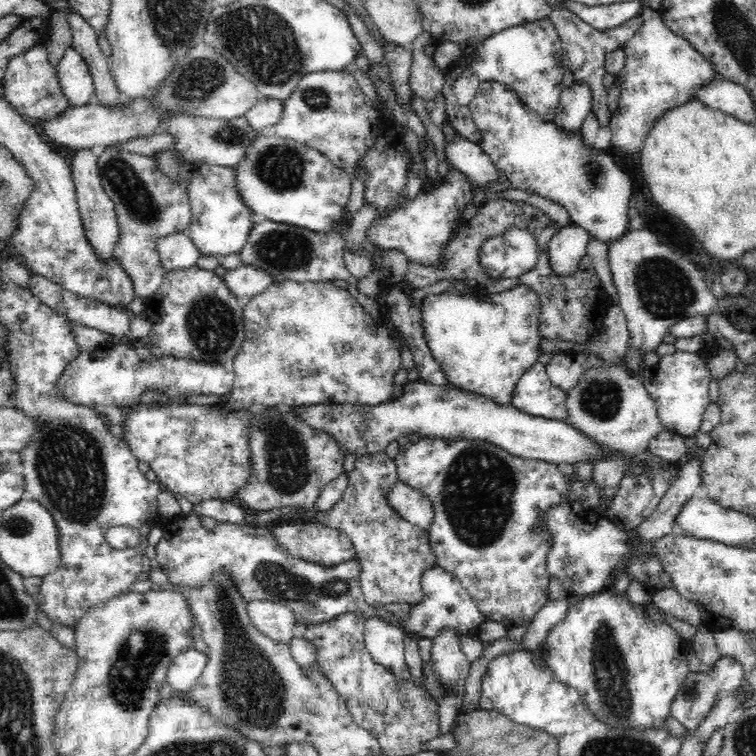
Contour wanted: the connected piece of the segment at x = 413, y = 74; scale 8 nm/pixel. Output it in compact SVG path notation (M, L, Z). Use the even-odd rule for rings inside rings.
M423 30L412 42L412 66L409 72L409 85L413 94L422 100L434 100L438 93L442 93L445 73L436 67L431 56L424 53L424 46L431 41L431 35Z

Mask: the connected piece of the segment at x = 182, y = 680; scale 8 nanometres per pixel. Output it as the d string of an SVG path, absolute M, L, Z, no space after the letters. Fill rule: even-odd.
M194 647L174 657L169 671L166 672L166 681L175 694L184 694L190 690L198 682L207 662L208 655Z

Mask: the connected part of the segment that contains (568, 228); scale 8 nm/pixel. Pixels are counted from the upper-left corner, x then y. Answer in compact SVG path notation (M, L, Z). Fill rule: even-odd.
M577 224L562 225L549 242L549 260L554 272L561 277L574 272L586 256L591 238L590 233Z

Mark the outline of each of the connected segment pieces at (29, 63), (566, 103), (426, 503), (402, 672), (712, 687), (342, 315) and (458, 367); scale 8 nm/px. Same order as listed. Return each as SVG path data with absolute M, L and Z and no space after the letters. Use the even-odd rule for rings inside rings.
M40 42L19 53L18 56L10 57L1 85L6 100L10 102L18 115L46 122L62 115L62 112L69 108L69 100L66 99L65 93L62 92L58 80L59 77L55 68L49 61L46 46L44 42Z
M574 82L572 86L562 89L553 123L568 132L578 130L591 112L591 104L592 91L588 83Z
M398 479L387 493L387 500L403 520L410 522L414 527L430 529L434 507L422 492Z
M374 616L365 619L363 635L366 648L373 659L391 669L402 683L402 678L406 678L409 672L405 661L404 631L381 617Z
M721 656L720 660L708 672L699 670L698 672L690 671L688 673L673 700L672 706L670 706L670 715L679 720L689 733L694 733L704 722L706 716L709 715L716 698L726 693L733 694L744 684L744 669L742 669L740 663L732 657Z
M285 280L272 283L264 292L259 292L250 299L242 312L242 322L245 328L245 339L235 356L232 364L232 372L235 374L235 381L228 394L228 401L222 404L228 412L230 410L248 410L250 406L255 407L275 407L284 405L286 407L298 407L306 404L357 404L378 406L390 400L395 389L394 376L400 370L401 349L396 346L388 329L378 320L373 319L366 310L358 303L358 300L350 293L348 289L336 286L332 281L297 281Z
M514 285L510 290L496 294L482 294L480 298L462 296L454 290L446 290L422 299L426 343L433 356L445 369L450 383L475 395L486 396L502 407L510 407L518 380L533 365L538 363L541 335L541 295L530 285Z

